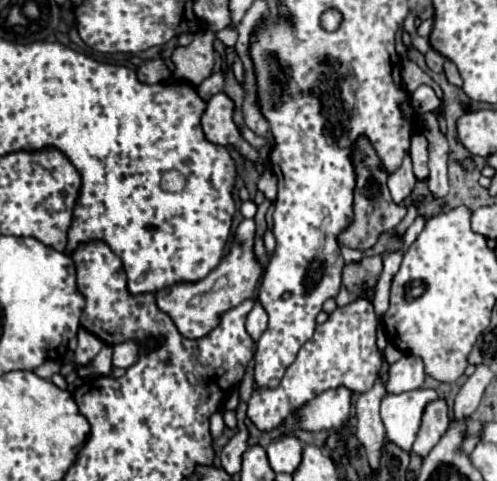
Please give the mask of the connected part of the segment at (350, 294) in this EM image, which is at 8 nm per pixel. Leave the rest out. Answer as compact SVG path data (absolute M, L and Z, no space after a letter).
M383 255L367 257L361 263L349 263L343 269L343 289L337 295L337 305L343 307L353 303L357 297L367 297L373 301L375 285L383 269Z

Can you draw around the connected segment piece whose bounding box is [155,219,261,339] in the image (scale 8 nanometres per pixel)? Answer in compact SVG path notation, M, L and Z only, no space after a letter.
M245 219L235 231L235 245L223 257L223 261L219 263L219 267L215 271L211 271L205 279L201 279L197 283L179 283L179 285L173 285L173 287L167 287L167 289L161 289L155 293L157 307L173 319L177 331L183 337L187 337L187 339L205 337L211 329L215 329L219 325L221 315L225 311L229 311L229 309L237 307L239 303L243 303L245 299L253 297L253 291L261 277L261 265L257 263L257 259L253 255L253 237L255 237L255 221Z

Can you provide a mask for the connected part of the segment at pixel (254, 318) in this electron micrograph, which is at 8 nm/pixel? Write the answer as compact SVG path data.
M257 301L257 305L253 307L253 311L247 317L247 333L251 335L253 341L259 341L259 337L263 335L263 329L267 329L267 313L263 313L263 305L259 305L259 301Z

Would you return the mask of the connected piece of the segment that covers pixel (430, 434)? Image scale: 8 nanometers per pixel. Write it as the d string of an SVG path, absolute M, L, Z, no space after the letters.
M437 399L437 401L429 403L423 413L421 431L419 431L411 451L417 457L427 457L427 453L437 445L437 441L443 435L443 431L447 429L447 425L449 425L449 413L447 413L445 401Z

